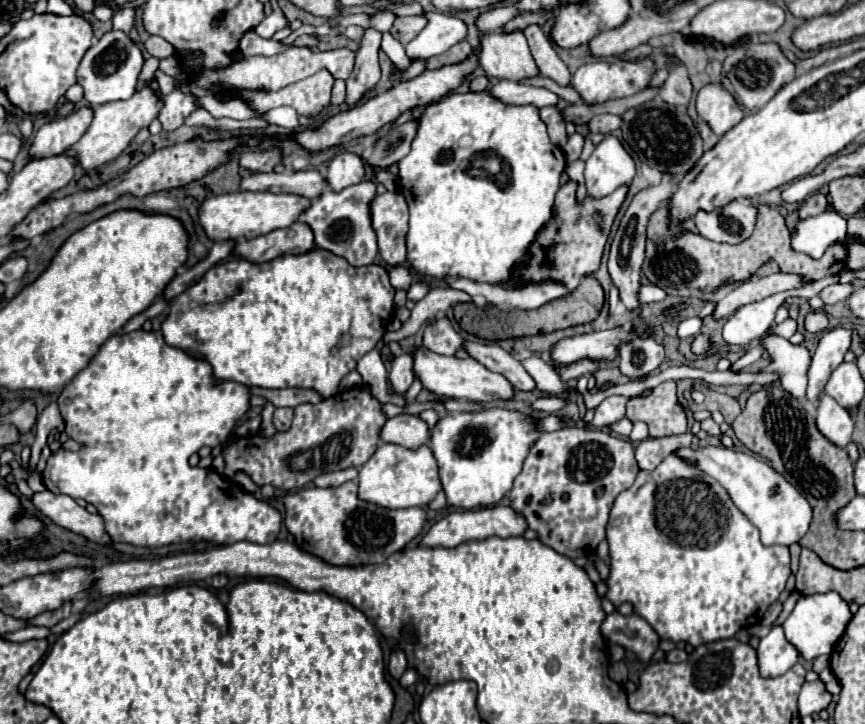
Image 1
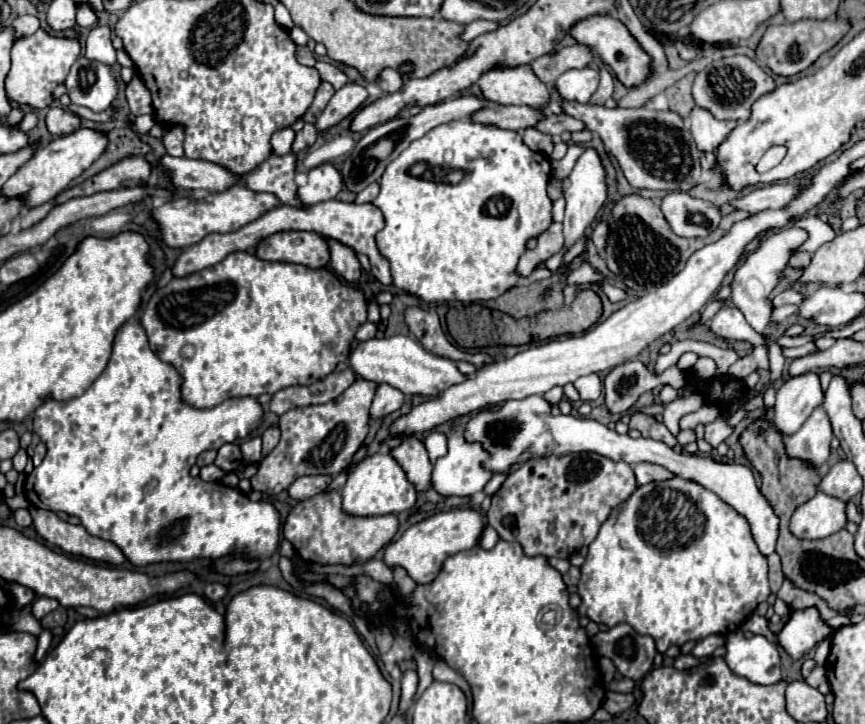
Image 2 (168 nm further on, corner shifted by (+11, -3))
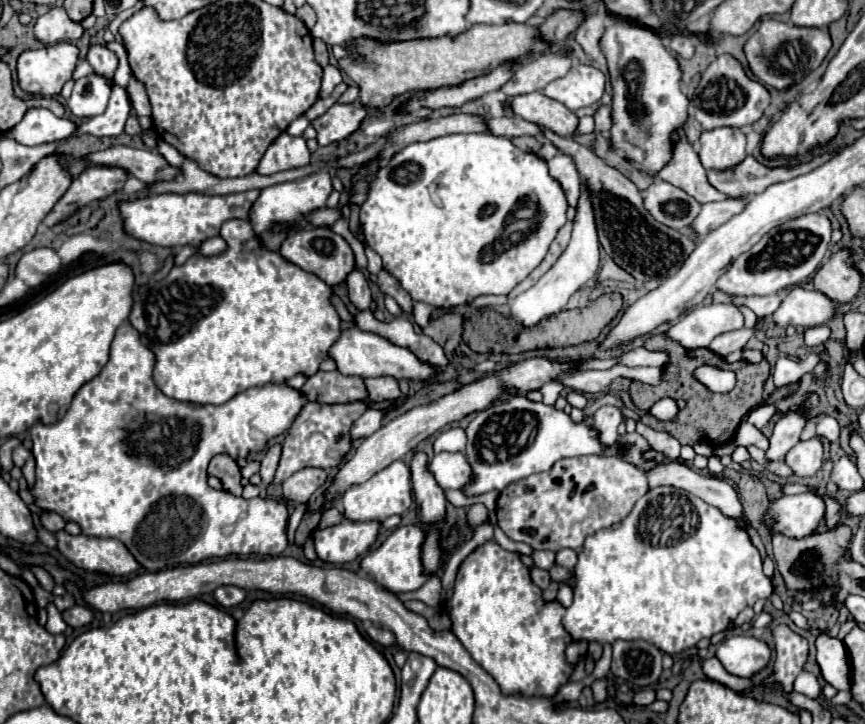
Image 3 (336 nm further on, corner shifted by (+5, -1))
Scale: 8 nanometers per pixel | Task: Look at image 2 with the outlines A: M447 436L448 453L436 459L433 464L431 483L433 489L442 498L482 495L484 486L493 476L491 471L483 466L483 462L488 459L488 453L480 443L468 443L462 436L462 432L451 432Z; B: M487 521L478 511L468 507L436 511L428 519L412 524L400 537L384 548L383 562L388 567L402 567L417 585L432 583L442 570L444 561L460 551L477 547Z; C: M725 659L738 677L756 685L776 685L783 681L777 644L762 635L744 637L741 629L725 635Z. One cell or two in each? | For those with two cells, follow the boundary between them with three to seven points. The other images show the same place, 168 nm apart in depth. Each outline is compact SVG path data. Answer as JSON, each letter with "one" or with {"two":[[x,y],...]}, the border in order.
{"A":"one","B":"one","C":"one"}

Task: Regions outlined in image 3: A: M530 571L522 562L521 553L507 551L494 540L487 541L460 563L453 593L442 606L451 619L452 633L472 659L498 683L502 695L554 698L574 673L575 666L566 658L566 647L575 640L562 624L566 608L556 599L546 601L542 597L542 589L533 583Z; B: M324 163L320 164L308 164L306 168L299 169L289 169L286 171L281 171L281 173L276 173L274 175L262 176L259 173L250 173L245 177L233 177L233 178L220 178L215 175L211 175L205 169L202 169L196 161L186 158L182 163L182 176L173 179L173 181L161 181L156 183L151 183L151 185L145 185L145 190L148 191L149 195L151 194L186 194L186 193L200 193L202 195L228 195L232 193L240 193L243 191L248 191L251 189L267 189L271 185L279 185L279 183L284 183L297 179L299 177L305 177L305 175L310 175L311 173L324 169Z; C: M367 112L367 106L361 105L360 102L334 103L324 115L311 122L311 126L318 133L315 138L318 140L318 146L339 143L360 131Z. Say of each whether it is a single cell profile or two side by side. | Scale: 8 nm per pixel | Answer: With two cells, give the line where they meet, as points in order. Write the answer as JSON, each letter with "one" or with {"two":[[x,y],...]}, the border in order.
{"A":"one","B":"one","C":"one"}

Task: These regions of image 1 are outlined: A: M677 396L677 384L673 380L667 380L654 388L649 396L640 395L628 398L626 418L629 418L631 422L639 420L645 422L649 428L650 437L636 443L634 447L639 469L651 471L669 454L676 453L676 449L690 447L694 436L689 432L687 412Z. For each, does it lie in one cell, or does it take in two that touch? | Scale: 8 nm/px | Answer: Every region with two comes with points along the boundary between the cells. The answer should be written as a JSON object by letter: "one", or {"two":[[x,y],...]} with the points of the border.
{"A":{"two":[[688,431],[661,437],[649,437]]}}

